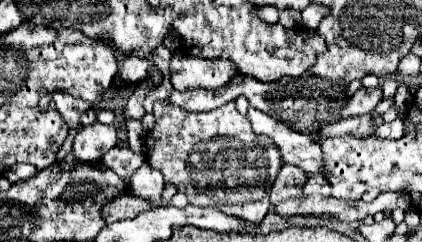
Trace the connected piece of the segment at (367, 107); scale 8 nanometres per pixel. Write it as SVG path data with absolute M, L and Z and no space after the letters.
M359 88L341 108L341 118L369 114L373 112L379 100L381 100L381 88Z

